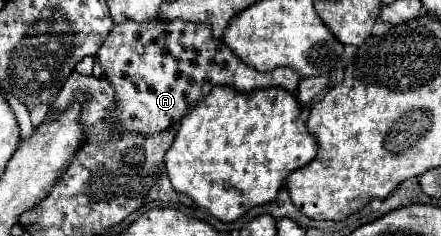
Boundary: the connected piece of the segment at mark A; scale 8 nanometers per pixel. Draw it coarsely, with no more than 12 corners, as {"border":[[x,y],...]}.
{"border":[[126,20],[96,54],[120,132],[156,134],[214,86],[294,92],[210,24]]}

